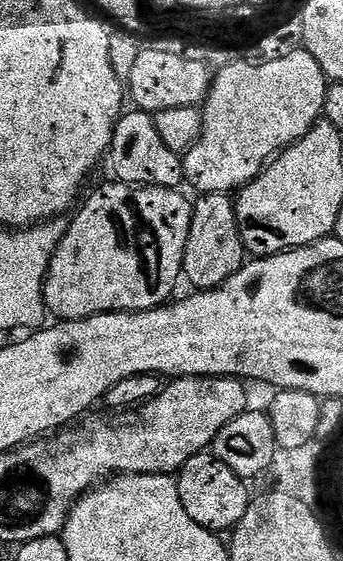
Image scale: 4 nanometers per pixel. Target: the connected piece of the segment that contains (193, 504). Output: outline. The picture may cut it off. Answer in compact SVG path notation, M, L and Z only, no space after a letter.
M203 452L193 454L182 465L181 470L176 475L180 500L184 504L184 512L196 520L206 530L215 532L233 531L238 525L238 521L248 512L252 491L247 483L228 464L224 464L220 459L215 458L213 453Z

